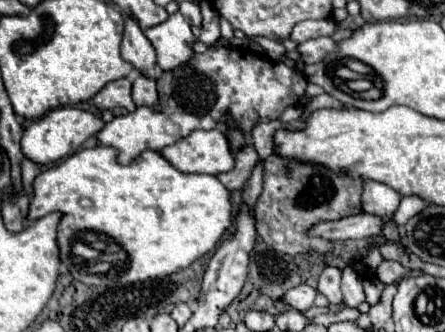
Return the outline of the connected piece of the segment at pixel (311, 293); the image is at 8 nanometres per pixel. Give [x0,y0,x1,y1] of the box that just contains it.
[284,284,316,310]

